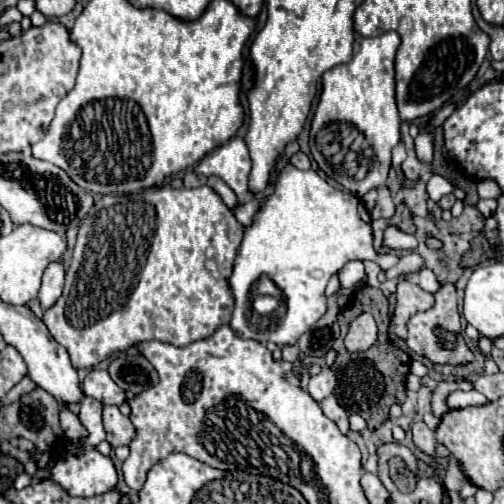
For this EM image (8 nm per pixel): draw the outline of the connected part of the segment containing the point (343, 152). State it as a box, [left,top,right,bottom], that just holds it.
[310,31,400,197]

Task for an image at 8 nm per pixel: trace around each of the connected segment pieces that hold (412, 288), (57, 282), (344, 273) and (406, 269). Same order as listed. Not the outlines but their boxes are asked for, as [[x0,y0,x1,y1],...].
[[392,279,434,339],[38,263,64,309],[338,259,364,295],[385,253,424,279]]

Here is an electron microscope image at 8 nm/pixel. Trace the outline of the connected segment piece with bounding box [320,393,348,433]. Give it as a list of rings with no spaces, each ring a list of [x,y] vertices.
[[[334,393],[328,395],[326,399],[322,399],[320,407],[322,407],[324,415],[330,417],[330,419],[338,425],[338,429],[340,429],[342,433],[348,433],[348,411],[338,403],[338,399],[336,399]]]

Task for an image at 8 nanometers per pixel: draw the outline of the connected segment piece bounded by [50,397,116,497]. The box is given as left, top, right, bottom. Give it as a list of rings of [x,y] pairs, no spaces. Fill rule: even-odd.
[[[86,397],[80,407],[80,423],[86,427],[88,435],[74,441],[64,439],[64,443],[52,451],[54,467],[50,467],[50,481],[58,483],[72,497],[94,497],[94,495],[108,493],[116,487],[116,467],[112,459],[96,451],[98,443],[106,439],[100,415],[102,415],[102,403],[98,403],[92,397]]]

